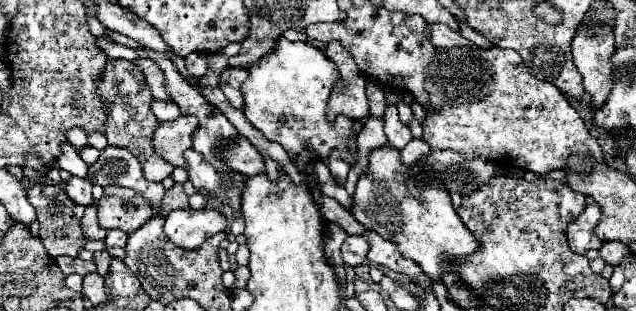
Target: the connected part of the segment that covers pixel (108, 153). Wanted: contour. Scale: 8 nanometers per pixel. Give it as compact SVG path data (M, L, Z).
M107 146L101 150L99 160L89 164L89 180L101 188L107 188L109 184L131 188L143 194L151 206L159 206L165 192L161 182L149 182L145 178L137 156L119 146Z

